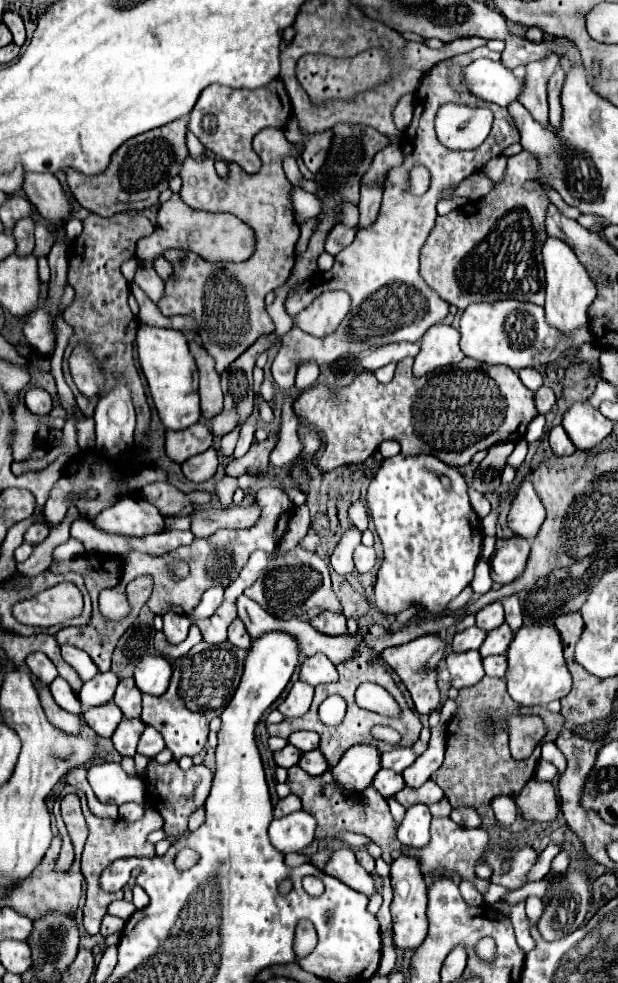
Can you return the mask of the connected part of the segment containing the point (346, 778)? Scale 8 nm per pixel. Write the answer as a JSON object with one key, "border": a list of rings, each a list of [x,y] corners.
{"border":[[[360,744],[344,752],[340,762],[332,768],[336,784],[348,790],[364,790],[380,770],[380,752],[376,746]]]}

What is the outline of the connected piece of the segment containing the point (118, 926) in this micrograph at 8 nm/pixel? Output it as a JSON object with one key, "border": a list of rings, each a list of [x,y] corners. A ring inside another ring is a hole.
{"border":[[[106,914],[106,916],[102,918],[100,934],[102,934],[102,936],[108,936],[108,934],[112,934],[112,932],[120,932],[120,930],[122,930],[122,926],[124,926],[124,920],[120,920],[120,918],[116,918],[116,916]]]}

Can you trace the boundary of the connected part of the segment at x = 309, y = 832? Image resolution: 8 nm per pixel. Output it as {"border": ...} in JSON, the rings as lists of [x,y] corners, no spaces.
{"border":[[[304,810],[272,820],[268,828],[272,846],[282,854],[302,852],[314,842],[314,834],[316,834],[316,818],[312,818],[312,814],[306,814]]]}

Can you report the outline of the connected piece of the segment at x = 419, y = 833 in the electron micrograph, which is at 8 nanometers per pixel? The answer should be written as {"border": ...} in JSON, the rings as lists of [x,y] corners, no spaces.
{"border":[[[426,804],[410,806],[398,826],[398,840],[408,848],[424,848],[430,842],[430,818]]]}

